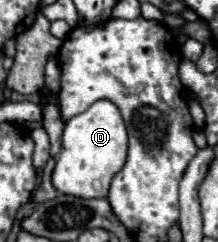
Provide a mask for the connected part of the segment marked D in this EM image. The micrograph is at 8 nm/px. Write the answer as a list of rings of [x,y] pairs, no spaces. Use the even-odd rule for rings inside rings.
[[[97,100],[85,112],[65,122],[61,152],[55,158],[53,186],[61,194],[79,198],[105,198],[113,176],[127,158],[127,130],[119,108],[111,100]]]

